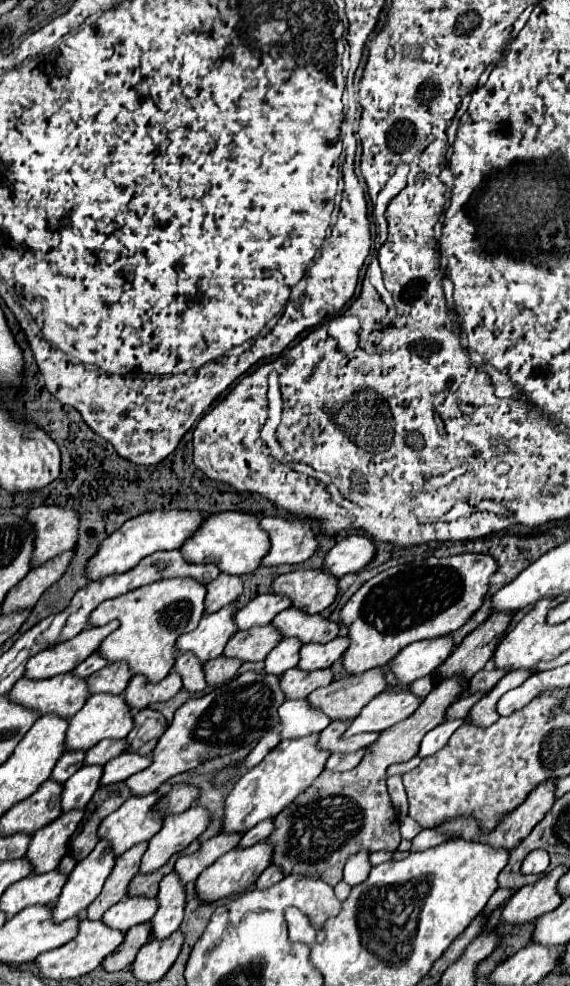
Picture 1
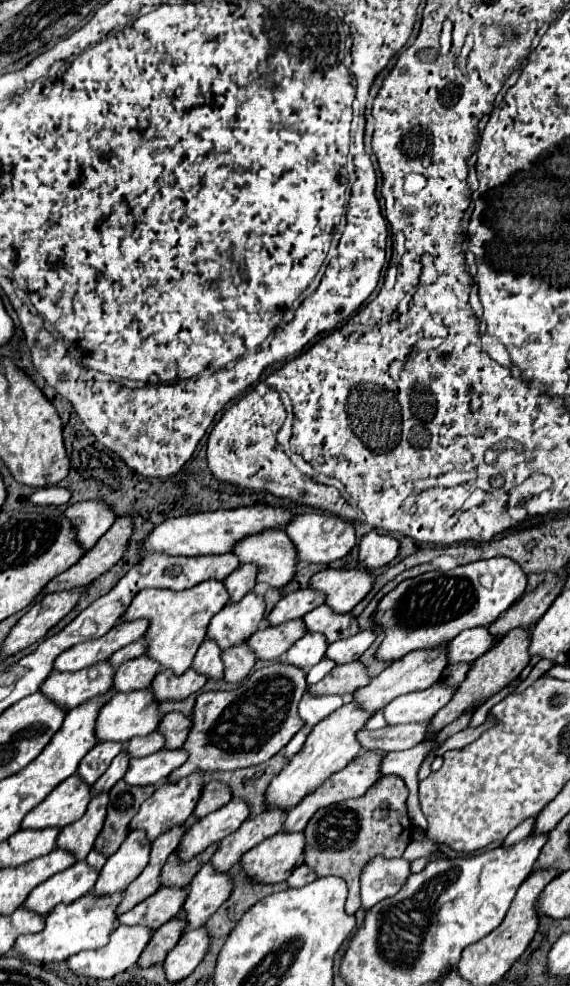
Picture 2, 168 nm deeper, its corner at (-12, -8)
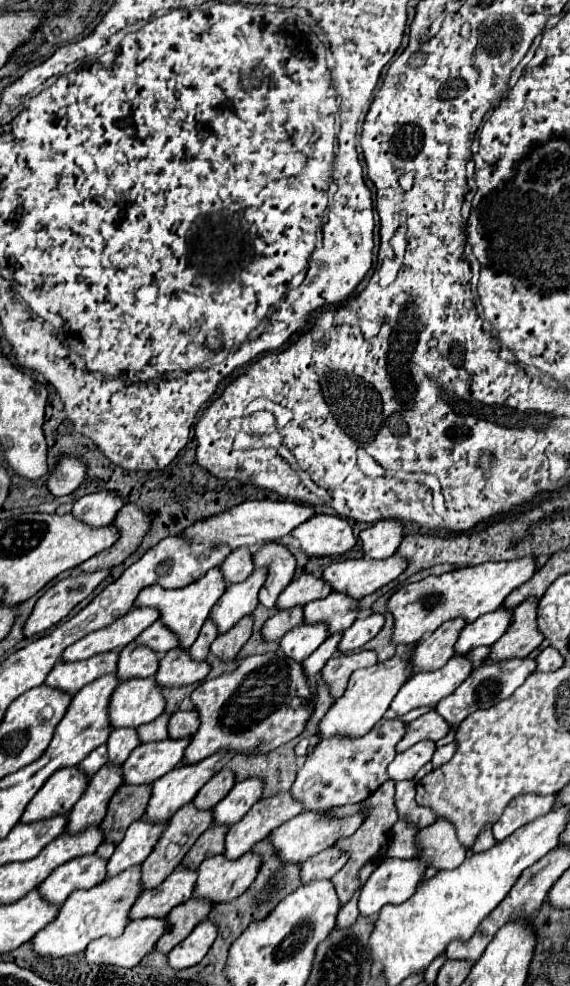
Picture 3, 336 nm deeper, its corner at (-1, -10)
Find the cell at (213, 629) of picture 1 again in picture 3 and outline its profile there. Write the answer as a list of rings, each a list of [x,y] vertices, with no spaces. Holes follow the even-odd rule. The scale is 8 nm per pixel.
[[[255,569],[249,579],[227,587],[227,591],[219,597],[209,617],[217,625],[219,633],[227,633],[233,625],[237,625],[237,621],[255,611],[259,603],[257,595],[265,583],[265,575],[267,575],[265,569]]]

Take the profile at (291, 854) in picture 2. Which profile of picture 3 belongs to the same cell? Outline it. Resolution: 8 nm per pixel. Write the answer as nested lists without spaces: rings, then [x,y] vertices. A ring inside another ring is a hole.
[[[303,811],[301,815],[293,817],[291,821],[283,823],[281,827],[273,829],[273,833],[269,833],[269,841],[277,853],[277,857],[283,863],[303,863],[307,859],[311,859],[313,855],[317,855],[319,851],[329,849],[339,837],[349,837],[355,833],[355,829],[361,825],[361,817],[347,817],[347,819],[333,819],[333,817],[325,817],[321,813],[307,813]]]

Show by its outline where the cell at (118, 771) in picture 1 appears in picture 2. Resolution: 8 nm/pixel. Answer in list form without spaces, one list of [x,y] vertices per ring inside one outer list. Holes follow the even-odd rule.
[[[160,749],[148,757],[130,759],[130,767],[124,775],[124,781],[130,785],[158,785],[174,769],[178,769],[188,759],[184,749]]]

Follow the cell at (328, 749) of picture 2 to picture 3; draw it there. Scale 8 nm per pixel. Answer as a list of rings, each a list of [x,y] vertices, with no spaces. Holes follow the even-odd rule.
[[[413,647],[405,649],[403,655],[395,655],[393,659],[389,659],[385,663],[377,663],[369,669],[357,669],[351,675],[351,681],[349,681],[345,695],[339,697],[329,707],[325,717],[319,721],[319,727],[317,727],[319,739],[335,737],[335,735],[339,735],[339,737],[363,737],[365,733],[369,733],[369,729],[373,729],[373,725],[385,715],[385,711],[389,709],[389,703],[393,701],[393,697],[397,695],[401,685],[411,677],[411,669],[407,665],[407,657],[411,655],[411,651],[413,651]]]

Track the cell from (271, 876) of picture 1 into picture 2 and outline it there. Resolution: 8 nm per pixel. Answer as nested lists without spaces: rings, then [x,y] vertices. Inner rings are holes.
[[[302,865],[302,867],[298,867],[298,869],[288,877],[288,885],[290,885],[290,887],[304,887],[304,885],[316,881],[316,879],[318,879],[318,875],[314,873],[314,869],[308,867],[308,865]]]

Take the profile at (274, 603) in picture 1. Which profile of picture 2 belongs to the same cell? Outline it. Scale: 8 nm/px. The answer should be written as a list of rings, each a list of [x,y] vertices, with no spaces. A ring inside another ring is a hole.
[[[306,587],[306,589],[298,589],[294,593],[288,593],[284,595],[276,607],[272,609],[270,617],[268,617],[268,623],[270,625],[280,625],[284,621],[290,621],[290,619],[298,619],[298,617],[304,617],[308,611],[320,607],[324,603],[324,593],[320,591],[312,591],[312,587]]]

